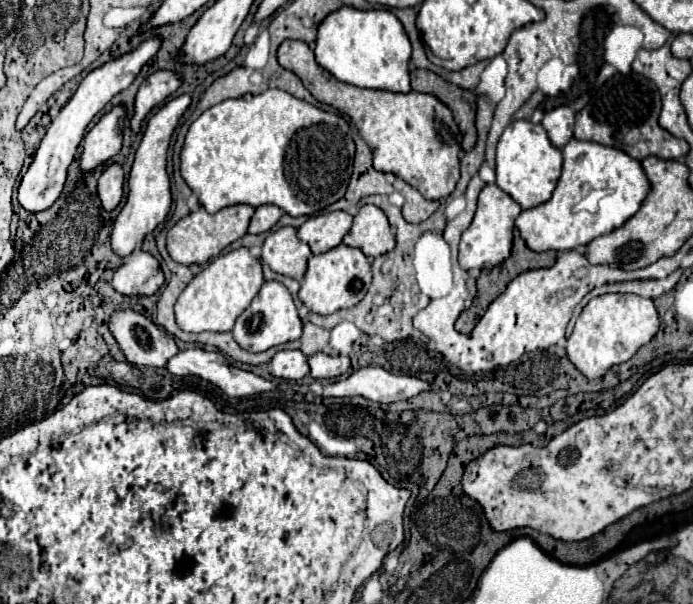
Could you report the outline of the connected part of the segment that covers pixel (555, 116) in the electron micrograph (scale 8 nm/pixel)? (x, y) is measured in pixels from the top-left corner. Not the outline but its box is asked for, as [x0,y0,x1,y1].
[542,105,574,149]

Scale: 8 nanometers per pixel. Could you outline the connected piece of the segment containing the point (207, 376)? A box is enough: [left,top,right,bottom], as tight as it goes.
[166,347,274,397]

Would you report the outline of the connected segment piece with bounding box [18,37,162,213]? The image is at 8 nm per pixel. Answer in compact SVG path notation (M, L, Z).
M150 37L150 39L142 41L134 51L130 51L130 53L126 53L122 57L116 57L116 59L112 59L112 61L96 67L96 69L92 69L80 81L76 93L72 95L72 99L62 107L58 117L50 123L48 133L44 135L44 139L42 139L38 151L36 151L36 157L34 157L30 169L26 171L26 175L24 175L24 179L22 179L20 187L18 187L18 201L26 211L38 213L38 211L44 211L44 209L52 207L52 203L62 193L62 187L64 187L64 181L66 181L66 171L68 171L70 163L74 161L76 149L78 149L80 141L84 139L88 123L94 119L94 115L98 111L102 111L102 107L114 95L118 95L120 91L130 87L130 83L136 79L140 69L160 51L160 45L162 45L160 37Z

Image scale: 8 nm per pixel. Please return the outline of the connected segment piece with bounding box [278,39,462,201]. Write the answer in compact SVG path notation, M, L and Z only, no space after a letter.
M286 39L278 49L278 63L296 73L312 97L346 113L358 127L362 139L372 149L372 165L376 171L394 173L410 183L426 199L438 201L448 197L460 179L460 143L462 135L452 119L450 109L434 95L424 93L390 93L376 89L360 89L334 79L314 61L314 51L304 41Z

